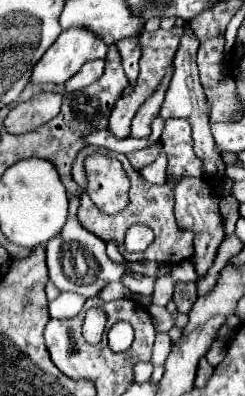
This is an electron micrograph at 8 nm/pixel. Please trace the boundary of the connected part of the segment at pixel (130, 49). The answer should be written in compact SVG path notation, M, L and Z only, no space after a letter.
M124 38L118 44L118 52L122 54L122 66L130 80L130 84L136 84L138 78L138 60L140 60L140 44L138 38Z

